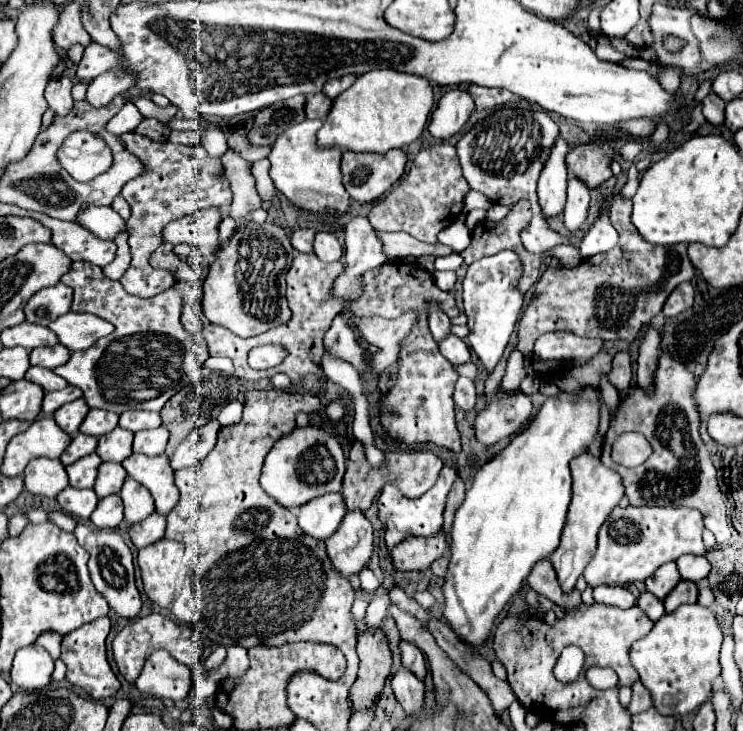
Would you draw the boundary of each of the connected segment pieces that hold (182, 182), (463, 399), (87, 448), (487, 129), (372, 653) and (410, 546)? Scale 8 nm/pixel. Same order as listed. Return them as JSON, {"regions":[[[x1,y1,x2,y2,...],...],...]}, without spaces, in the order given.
{"regions":[[[122,133,120,139,130,153,134,153,138,159,142,159,144,165,148,165,148,175,129,181,120,193,132,211,130,219,126,221,130,227,128,243,132,251,132,263,130,269,122,275,120,283,128,293,136,297,154,297,174,285,174,275,170,271,154,269,148,263,150,255,162,245,164,225,198,209,226,207,228,203,232,203,232,191,224,177,222,161,210,157,204,147,188,147,172,141,156,143,136,133]],[[460,377,456,381,456,391,454,391,454,403,462,411,472,411,476,405,476,389,474,381,468,377]],[[78,433,78,435,72,439,72,443,66,447,66,451,62,453,60,461,62,461,64,465,72,465,74,461,78,461,78,459,82,459,82,457,94,453,94,451,96,451,96,445,98,445,98,439,96,439,96,437]],[[498,109,490,117,478,121,462,139,456,143,460,165,464,171,470,189,484,193,492,203,514,205,518,199,528,199,532,203,534,221,522,231,524,249,530,253,544,253,560,243,570,243,568,237,560,237,556,231,550,231,548,221,540,213,536,197,536,181,544,163,550,157,552,145,556,143,560,131,558,125,544,111,526,111,526,109]],[[382,627,376,629,376,633,362,633,358,635,358,657,360,657,360,669,358,679,350,689,350,699,356,707,372,707,376,695,382,691,386,677,390,675,392,667,392,655,384,637]],[[438,531,432,537,408,537,392,549,392,561,396,569,430,569,432,561,446,555,446,535]]]}

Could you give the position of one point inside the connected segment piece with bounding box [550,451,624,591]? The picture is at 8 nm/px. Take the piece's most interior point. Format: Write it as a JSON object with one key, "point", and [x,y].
{"point":[596,490]}

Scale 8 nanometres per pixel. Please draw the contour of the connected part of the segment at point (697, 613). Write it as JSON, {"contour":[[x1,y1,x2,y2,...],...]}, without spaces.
{"contour":[[700,603,682,605,674,613,658,619,652,631,630,647,630,661,640,675,640,681,652,691,656,709,662,715,688,715,696,711,712,695,712,683,721,676,718,661,722,631,714,611]]}

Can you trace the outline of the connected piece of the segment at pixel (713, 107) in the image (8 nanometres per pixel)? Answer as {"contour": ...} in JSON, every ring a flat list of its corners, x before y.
{"contour":[[710,93,702,101,702,113,704,113,706,121,712,123,712,125,722,125,724,123,724,107,726,107,726,103,716,93]]}

